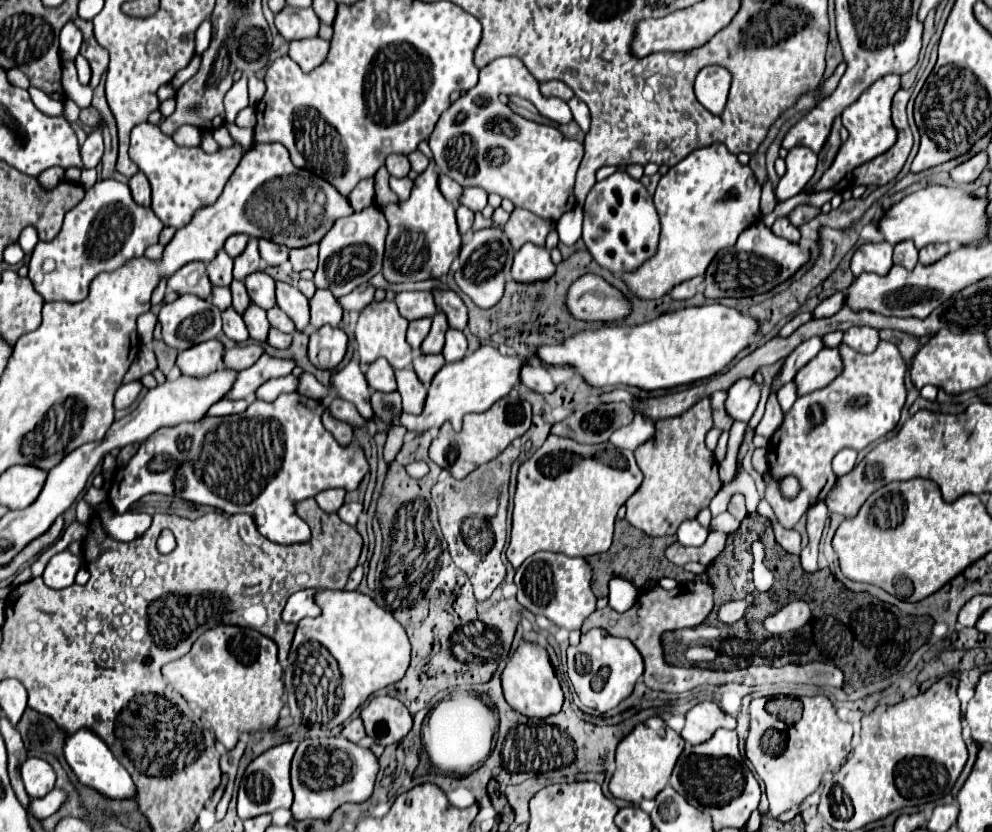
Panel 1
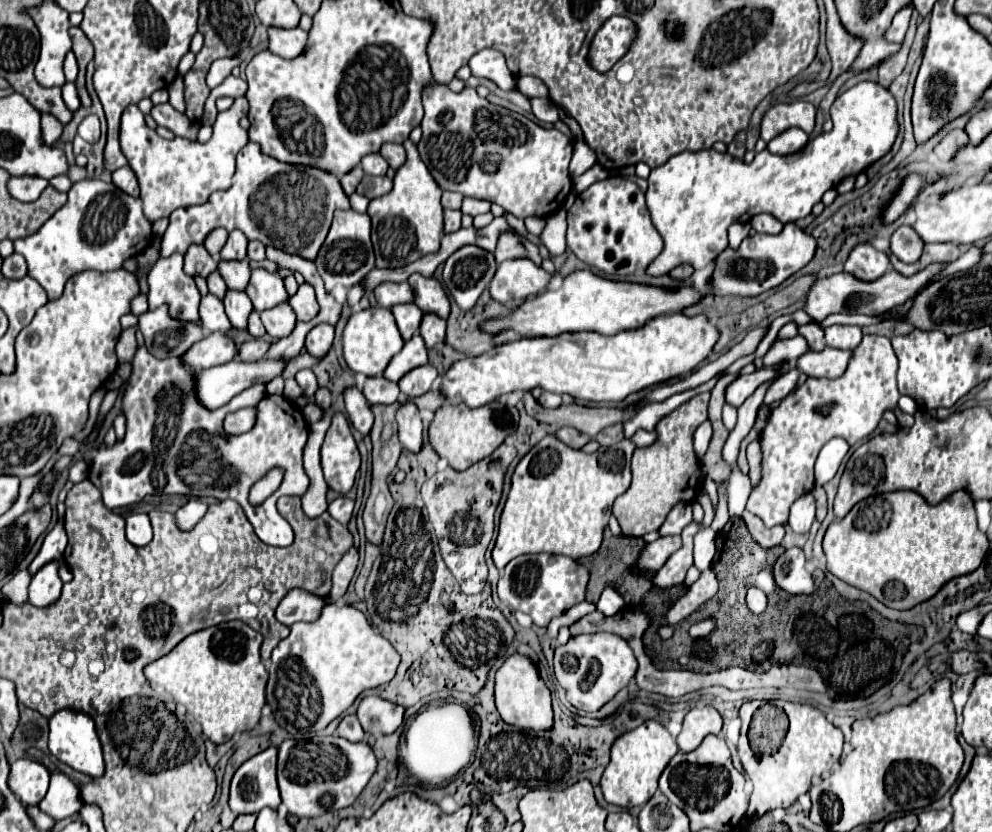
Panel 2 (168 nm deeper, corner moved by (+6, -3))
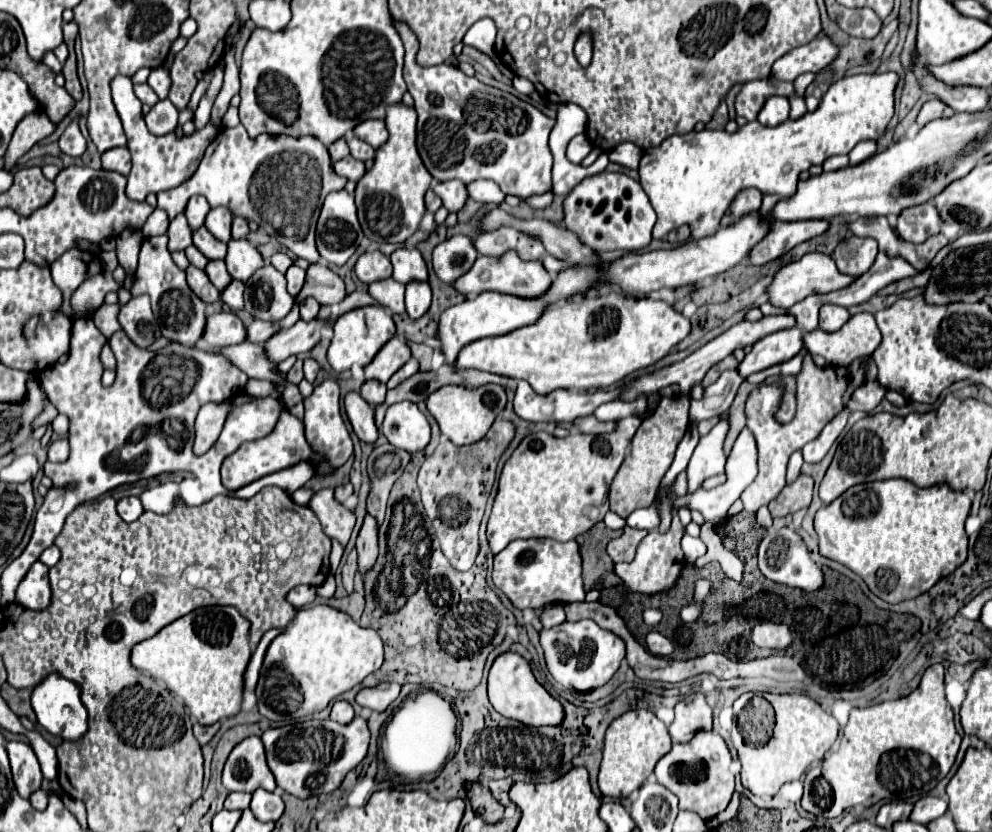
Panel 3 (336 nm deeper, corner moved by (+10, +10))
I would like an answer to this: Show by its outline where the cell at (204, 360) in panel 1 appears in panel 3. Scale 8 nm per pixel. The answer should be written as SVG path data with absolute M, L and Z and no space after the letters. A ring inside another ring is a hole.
M216 312L208 316L202 340L212 348L224 348L246 340L246 328L234 312Z

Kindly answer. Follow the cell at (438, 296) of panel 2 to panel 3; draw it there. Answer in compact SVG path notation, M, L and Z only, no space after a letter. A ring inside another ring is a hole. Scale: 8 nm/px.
M398 248L390 254L390 262L392 262L392 278L408 284L410 280L420 280L426 282L428 280L428 268L426 262L422 258L422 254L416 248Z

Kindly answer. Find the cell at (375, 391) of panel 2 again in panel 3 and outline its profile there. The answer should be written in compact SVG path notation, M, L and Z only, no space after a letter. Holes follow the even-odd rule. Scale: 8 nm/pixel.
M370 380L370 382L364 382L362 388L360 388L360 394L362 398L370 404L370 406L378 406L384 402L386 398L386 384L380 384L376 380Z

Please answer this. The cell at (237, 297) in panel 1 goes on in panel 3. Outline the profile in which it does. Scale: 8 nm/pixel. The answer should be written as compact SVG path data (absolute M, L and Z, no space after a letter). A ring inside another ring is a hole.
M188 246L184 252L186 252L186 258L190 260L190 264L194 264L194 266L196 266L196 268L200 268L200 270L204 270L204 268L206 268L208 258L206 258L202 252L198 252L198 250L196 250L196 246Z

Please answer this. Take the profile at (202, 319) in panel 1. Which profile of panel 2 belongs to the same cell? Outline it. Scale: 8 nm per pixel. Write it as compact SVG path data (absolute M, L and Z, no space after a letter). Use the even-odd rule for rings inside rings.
M166 307L146 311L138 319L138 329L146 339L146 347L158 359L182 357L192 343L204 337L200 323L170 319L170 311L166 311Z

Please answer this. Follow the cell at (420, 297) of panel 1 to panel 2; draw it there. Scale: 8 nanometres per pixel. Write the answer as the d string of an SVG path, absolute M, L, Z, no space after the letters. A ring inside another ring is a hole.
M382 283L374 291L376 307L390 309L396 303L410 303L414 301L414 291L410 283Z

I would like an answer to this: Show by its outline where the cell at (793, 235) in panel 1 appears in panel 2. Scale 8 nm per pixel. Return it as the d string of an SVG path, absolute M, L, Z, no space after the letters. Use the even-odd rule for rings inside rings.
M762 213L762 215L754 217L750 223L752 223L752 229L756 229L758 233L770 233L770 235L778 235L784 227L784 223L774 219L774 215L770 215L770 213Z

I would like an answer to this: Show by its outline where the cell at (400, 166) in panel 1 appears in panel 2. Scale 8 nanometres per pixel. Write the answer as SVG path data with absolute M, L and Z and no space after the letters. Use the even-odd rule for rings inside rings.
M380 153L366 155L360 165L366 175L386 175L386 171L388 171L388 163L386 163L386 159L382 159Z

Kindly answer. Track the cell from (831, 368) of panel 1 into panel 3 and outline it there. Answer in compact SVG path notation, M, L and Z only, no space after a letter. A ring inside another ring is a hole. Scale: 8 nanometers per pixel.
M868 312L850 316L838 332L812 330L804 334L806 350L824 356L832 366L850 366L854 360L870 356L880 346L880 340L880 330Z

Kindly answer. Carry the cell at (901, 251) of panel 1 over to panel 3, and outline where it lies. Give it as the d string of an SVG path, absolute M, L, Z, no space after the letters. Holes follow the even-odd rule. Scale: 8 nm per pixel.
M924 202L922 206L902 210L902 214L896 220L896 228L902 240L920 244L942 230L942 218L938 218L934 202Z

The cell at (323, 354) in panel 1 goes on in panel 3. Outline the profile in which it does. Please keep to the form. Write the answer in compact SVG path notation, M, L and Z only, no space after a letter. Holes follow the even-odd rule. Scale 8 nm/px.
M306 298L300 302L300 316L302 320L312 320L318 316L318 308L320 304L314 300L314 298Z

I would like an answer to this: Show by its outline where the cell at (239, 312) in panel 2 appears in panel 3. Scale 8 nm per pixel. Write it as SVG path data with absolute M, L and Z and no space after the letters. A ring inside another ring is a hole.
M208 260L208 264L206 264L206 276L210 278L210 282L218 288L218 290L222 290L222 288L226 288L228 284L230 284L230 274L228 274L228 270L226 270L226 264L224 262L218 262L218 260Z

